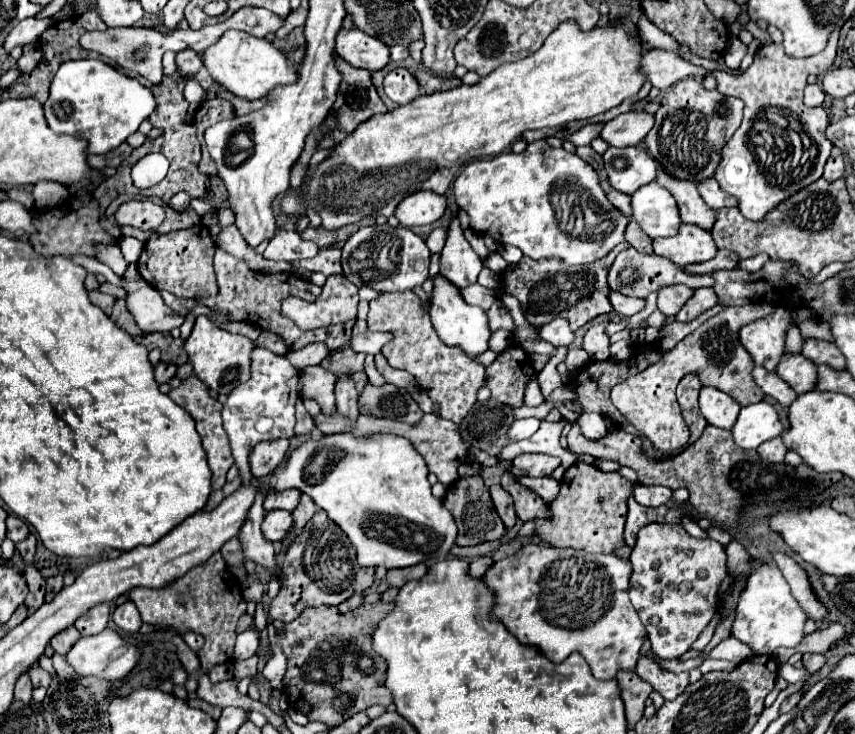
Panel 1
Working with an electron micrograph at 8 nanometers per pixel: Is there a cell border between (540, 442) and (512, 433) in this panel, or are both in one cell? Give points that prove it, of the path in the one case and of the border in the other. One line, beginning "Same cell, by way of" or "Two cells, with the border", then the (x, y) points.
Two cells, with the border (510, 442), (522, 441), (528, 439), (529, 437), (532, 437), (533, 433), (536, 433), (537, 429), (539, 429), (540, 427), (540, 420)

